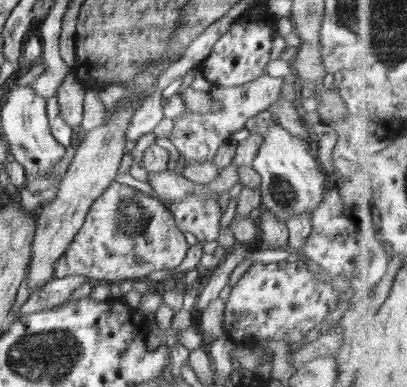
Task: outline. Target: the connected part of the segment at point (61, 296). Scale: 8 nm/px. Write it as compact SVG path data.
M69 276L61 279L52 278L51 282L47 282L42 288L34 290L29 299L21 304L17 316L31 314L45 309L52 309L67 302L73 291L83 283L95 282L87 277Z

